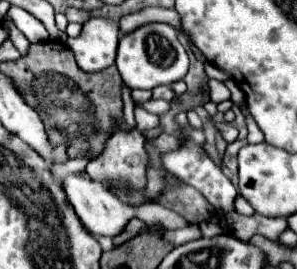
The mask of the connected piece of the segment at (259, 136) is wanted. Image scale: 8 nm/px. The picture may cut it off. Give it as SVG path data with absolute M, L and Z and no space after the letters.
M243 105L243 107L241 107L241 111L243 111L243 115L245 115L247 129L249 129L249 137L247 137L247 141L249 141L249 143L261 143L261 141L265 139L265 135L263 135L263 131L259 129L259 125L255 123L253 115L249 113L249 107L247 107L247 105Z

